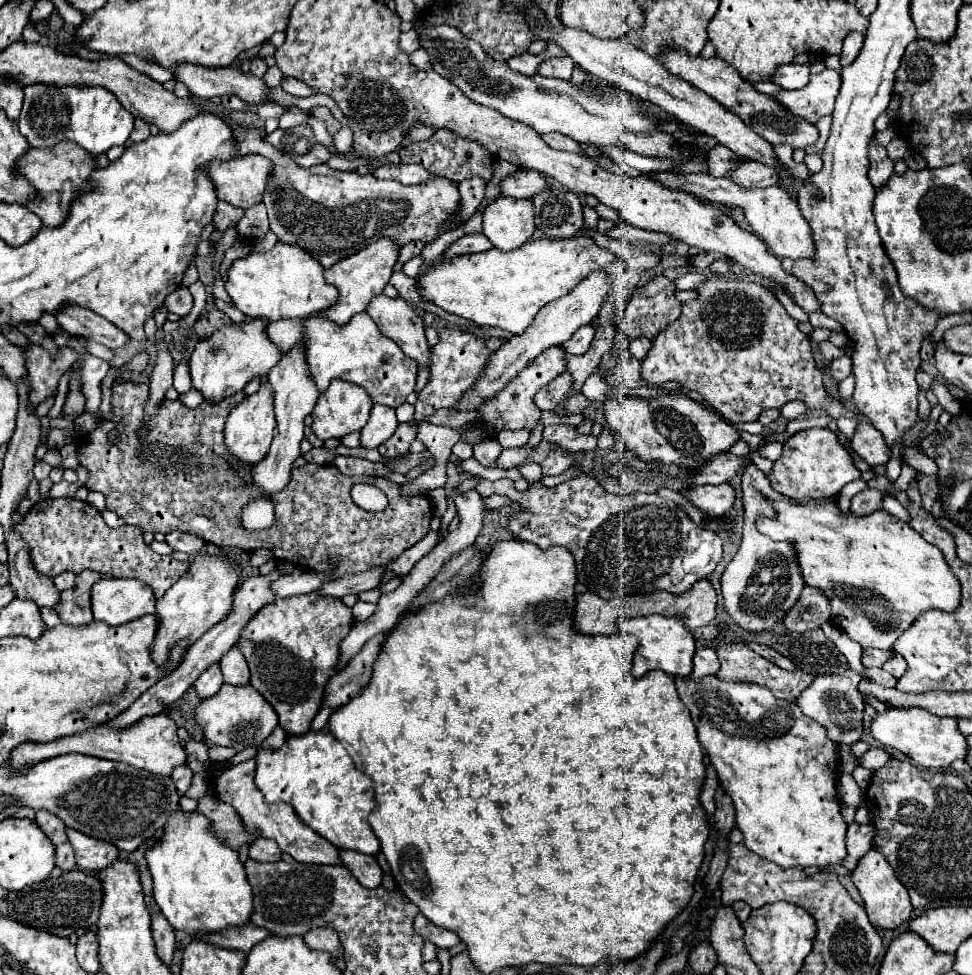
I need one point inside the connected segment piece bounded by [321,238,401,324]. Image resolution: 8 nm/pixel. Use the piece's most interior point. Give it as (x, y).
(358, 278)

